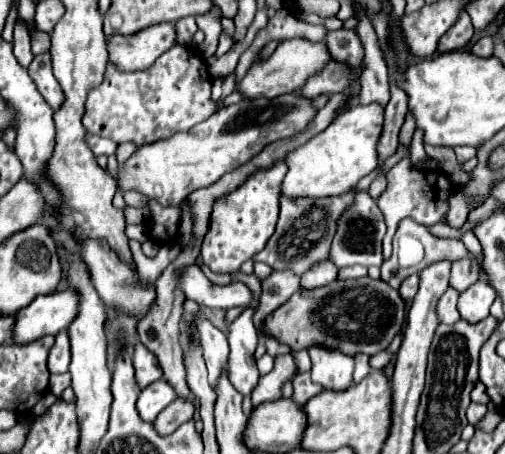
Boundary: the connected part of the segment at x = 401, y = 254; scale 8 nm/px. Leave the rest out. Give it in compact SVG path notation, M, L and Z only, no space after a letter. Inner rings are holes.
M404 219L400 223L396 235L394 235L394 253L392 253L392 257L382 263L382 281L386 281L390 287L396 287L398 289L400 283L408 275L418 273L424 267L428 267L428 265L432 265L436 261L442 261L442 259L450 259L452 263L454 261L460 261L460 259L466 259L466 257L470 257L468 253L470 251L466 249L466 245L460 239L440 239L440 237L432 235L428 231L428 227L416 223L414 219ZM400 241L414 241L414 245L410 245L410 249L406 245L406 249L404 249L404 245L400 245Z

